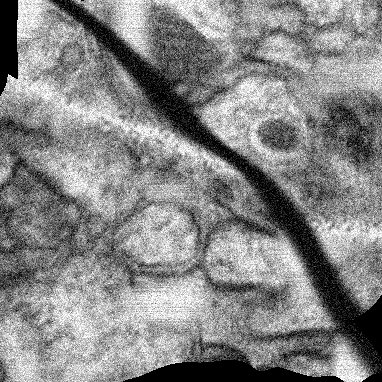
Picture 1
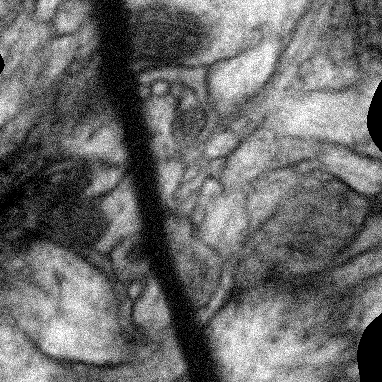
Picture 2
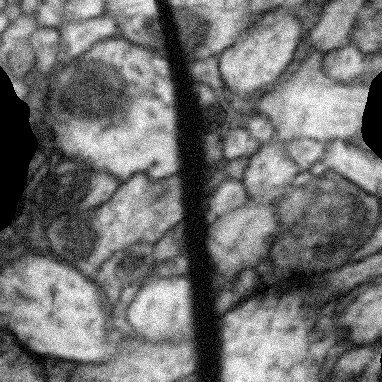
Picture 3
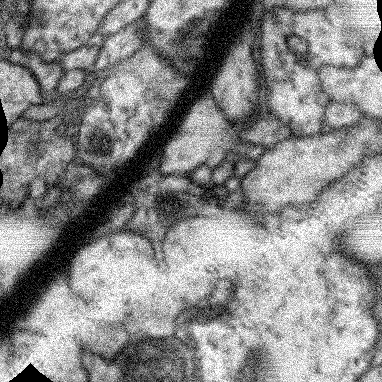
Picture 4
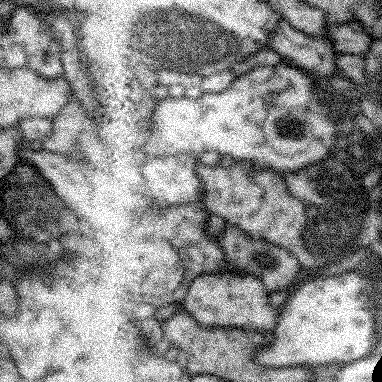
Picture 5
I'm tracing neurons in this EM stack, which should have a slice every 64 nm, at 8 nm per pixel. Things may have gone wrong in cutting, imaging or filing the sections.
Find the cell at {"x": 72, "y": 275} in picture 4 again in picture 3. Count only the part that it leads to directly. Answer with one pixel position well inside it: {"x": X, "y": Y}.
{"x": 173, "y": 310}

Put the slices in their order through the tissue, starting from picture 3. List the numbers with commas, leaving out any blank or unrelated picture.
3, 2, 5, 1, 4

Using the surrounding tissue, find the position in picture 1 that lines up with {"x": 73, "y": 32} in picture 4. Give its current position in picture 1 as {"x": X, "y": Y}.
{"x": 322, "y": 8}

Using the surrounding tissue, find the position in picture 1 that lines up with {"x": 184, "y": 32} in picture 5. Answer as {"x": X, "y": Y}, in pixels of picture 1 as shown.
{"x": 164, "y": 37}

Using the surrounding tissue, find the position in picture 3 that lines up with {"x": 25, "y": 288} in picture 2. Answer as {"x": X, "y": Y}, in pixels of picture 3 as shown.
{"x": 19, "y": 300}

